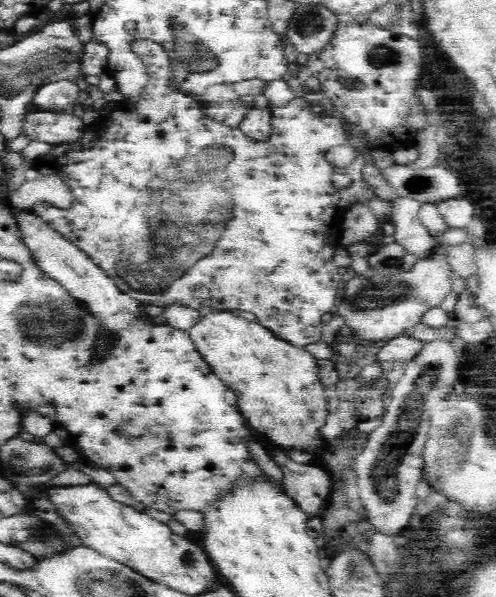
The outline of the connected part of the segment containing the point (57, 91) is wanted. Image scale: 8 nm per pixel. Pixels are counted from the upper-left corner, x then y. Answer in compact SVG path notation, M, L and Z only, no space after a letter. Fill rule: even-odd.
M61 79L44 84L34 96L32 104L38 105L45 110L63 112L67 104L75 102L79 96L79 88L73 80Z

